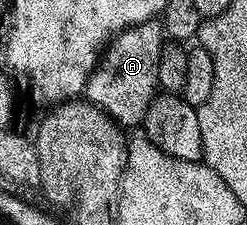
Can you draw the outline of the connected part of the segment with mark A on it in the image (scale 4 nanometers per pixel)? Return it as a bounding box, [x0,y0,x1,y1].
[85,21,164,129]

